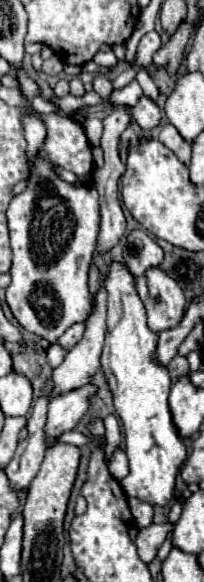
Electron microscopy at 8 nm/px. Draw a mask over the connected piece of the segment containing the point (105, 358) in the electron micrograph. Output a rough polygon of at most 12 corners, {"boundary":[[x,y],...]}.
{"boundary":[[106,276],[102,350],[126,496],[174,498],[186,448],[134,276]]}

